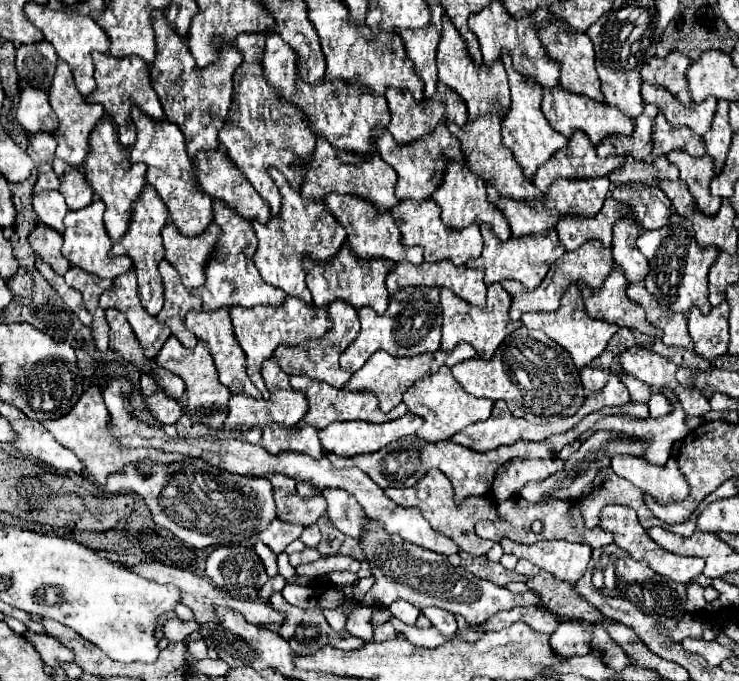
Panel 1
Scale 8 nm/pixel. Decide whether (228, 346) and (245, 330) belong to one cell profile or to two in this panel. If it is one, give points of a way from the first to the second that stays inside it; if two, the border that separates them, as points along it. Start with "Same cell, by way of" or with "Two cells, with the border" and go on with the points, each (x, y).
Two cells, with the border (229, 308), (234, 333), (245, 353), (248, 377), (263, 393), (263, 398)

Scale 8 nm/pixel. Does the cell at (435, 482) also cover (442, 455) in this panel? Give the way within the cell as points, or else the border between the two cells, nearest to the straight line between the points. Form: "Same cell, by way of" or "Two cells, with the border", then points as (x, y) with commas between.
Two cells, with the border (396, 488), (416, 486), (420, 479), (427, 476), (430, 469), (440, 469), (454, 486), (454, 499), (457, 506), (460, 506), (465, 500), (472, 497)

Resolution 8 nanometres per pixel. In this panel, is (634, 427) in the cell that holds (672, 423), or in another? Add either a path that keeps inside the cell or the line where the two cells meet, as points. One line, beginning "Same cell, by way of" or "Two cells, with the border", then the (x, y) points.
Same cell, by way of (653, 425)

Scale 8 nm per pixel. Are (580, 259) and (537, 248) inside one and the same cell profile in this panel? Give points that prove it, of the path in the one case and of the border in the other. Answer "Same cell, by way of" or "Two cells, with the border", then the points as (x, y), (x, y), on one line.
Two cells, with the border (500, 282), (506, 279), (513, 279), (523, 283), (529, 290), (535, 289), (548, 274), (552, 263), (555, 263), (567, 250)

